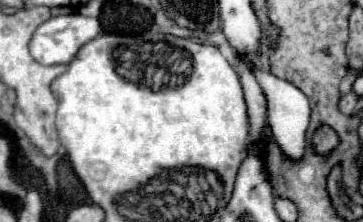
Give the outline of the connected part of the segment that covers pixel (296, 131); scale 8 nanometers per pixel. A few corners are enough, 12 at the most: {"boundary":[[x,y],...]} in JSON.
{"boundary":[[257,69],[267,121],[289,161],[305,153],[309,101],[289,81]]}

